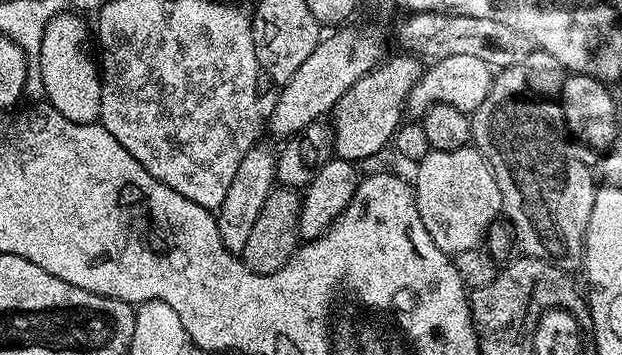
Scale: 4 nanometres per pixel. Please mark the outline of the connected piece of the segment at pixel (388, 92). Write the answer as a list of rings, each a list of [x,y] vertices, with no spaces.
[[[407,52],[397,55],[397,58],[389,57],[376,66],[362,80],[358,80],[358,84],[350,87],[342,100],[338,100],[330,115],[330,133],[335,157],[360,164],[365,159],[379,155],[384,150],[383,146],[387,142],[389,145],[395,139],[396,131],[402,125],[400,117],[404,118],[406,114],[410,92],[425,72],[419,57]]]

